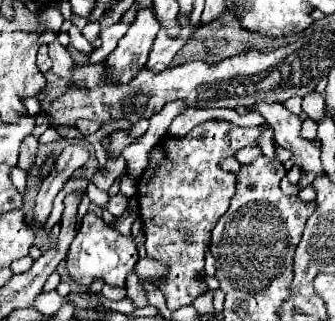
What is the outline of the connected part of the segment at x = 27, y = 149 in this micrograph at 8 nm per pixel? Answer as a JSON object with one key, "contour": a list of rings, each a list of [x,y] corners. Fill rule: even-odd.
{"contour":[[[32,135],[24,137],[24,141],[20,145],[20,163],[18,163],[18,167],[28,173],[30,167],[34,165],[34,161],[36,161],[36,153],[38,153],[38,139],[32,137]]]}

